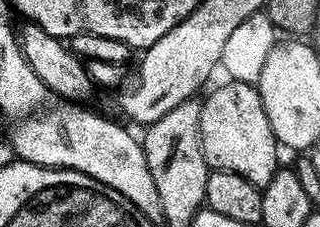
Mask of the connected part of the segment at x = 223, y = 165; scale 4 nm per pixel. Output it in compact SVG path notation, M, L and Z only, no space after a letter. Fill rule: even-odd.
M233 80L223 83L200 102L198 139L204 160L211 170L236 172L236 176L244 176L253 186L265 188L280 169L280 142L274 137L274 123L264 112L257 85Z

